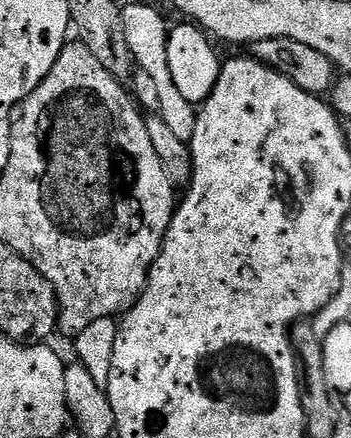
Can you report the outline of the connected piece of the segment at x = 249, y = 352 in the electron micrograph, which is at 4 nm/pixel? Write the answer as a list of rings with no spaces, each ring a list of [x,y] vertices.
[[[250,339],[242,343],[230,343],[230,347],[221,347],[219,351],[210,351],[210,355],[202,355],[202,360],[198,362],[198,387],[202,387],[202,395],[206,395],[206,399],[214,399],[214,403],[222,403],[222,407],[230,407],[230,411],[242,411],[242,415],[254,415],[264,410],[274,411],[274,407],[278,407],[278,375],[274,375],[274,363],[270,363],[270,359],[266,359],[266,355],[258,351],[258,347],[252,346]]]

